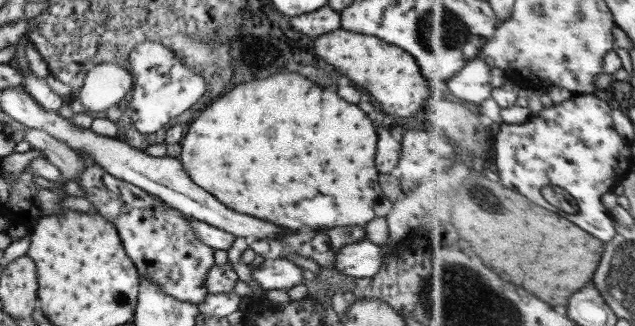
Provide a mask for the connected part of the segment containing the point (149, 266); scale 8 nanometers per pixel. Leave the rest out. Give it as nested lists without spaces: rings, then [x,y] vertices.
[[[92,164],[86,166],[85,170],[79,172],[73,181],[86,194],[85,200],[93,207],[95,214],[112,224],[118,238],[120,238],[124,253],[133,262],[139,277],[158,283],[158,287],[164,293],[181,302],[198,305],[207,298],[208,291],[204,285],[204,276],[206,276],[208,269],[214,265],[212,254],[215,250],[195,238],[190,223],[184,215],[178,213],[178,210],[168,207],[158,197],[150,195],[145,190],[107,174],[100,166]]]

